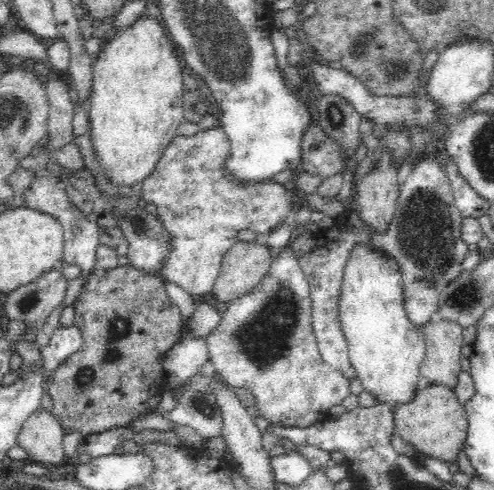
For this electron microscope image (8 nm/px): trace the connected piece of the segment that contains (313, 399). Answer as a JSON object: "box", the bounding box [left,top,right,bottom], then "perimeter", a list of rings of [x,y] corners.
{"box":[207,244,351,429],"perimeter":[[[286,244],[280,248],[266,276],[251,293],[231,300],[227,310],[221,313],[220,322],[207,336],[209,361],[226,383],[234,388],[246,389],[256,400],[259,415],[271,425],[308,429],[322,418],[322,412],[342,404],[351,393],[351,380],[339,371],[332,370],[319,353],[314,336],[311,315],[311,296],[308,281],[301,270],[299,260]]]}

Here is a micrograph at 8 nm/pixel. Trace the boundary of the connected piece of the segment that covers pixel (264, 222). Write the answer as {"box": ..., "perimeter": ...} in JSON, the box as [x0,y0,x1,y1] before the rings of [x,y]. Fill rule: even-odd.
{"box":[141,127,298,298],"perimeter":[[[216,127],[210,128],[210,130],[203,130],[194,133],[192,136],[178,136],[176,135],[170,144],[165,148],[162,158],[160,158],[158,164],[156,164],[157,168],[155,172],[152,172],[152,175],[148,179],[144,179],[141,183],[141,193],[143,194],[143,199],[147,203],[153,203],[156,205],[158,217],[163,221],[164,226],[168,229],[168,233],[170,233],[170,244],[172,244],[172,248],[170,248],[170,254],[168,254],[168,258],[164,260],[164,268],[162,268],[162,276],[165,281],[174,282],[174,284],[178,284],[180,288],[183,288],[188,294],[205,294],[207,298],[209,298],[213,286],[215,284],[216,277],[221,271],[221,260],[224,258],[224,255],[236,244],[237,238],[236,234],[240,232],[240,230],[250,230],[250,232],[254,232],[254,234],[266,234],[274,231],[276,226],[280,226],[286,222],[286,220],[291,221],[291,217],[295,209],[297,208],[298,203],[298,195],[292,190],[291,186],[282,185],[280,183],[276,183],[272,180],[270,181],[250,181],[246,184],[238,184],[236,183],[236,177],[232,177],[232,174],[228,173],[228,170],[225,169],[225,165],[227,164],[228,156],[230,156],[231,152],[231,142],[227,137],[226,131],[224,131],[224,127]]]}

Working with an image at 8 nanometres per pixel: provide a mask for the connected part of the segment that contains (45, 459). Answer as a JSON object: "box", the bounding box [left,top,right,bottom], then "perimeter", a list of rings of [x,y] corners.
{"box":[17,407,67,466],"perimeter":[[[41,407],[24,421],[17,445],[27,451],[30,464],[62,466],[67,462],[63,450],[65,434],[56,416]]]}

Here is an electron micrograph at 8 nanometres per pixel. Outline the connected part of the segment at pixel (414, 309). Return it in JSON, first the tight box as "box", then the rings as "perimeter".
{"box":[339,243,439,407],"perimeter":[[[373,243],[360,244],[352,250],[340,290],[339,321],[347,340],[350,363],[362,381],[364,391],[374,394],[378,403],[388,403],[393,407],[410,403],[416,396],[420,365],[425,357],[425,340],[419,331],[437,316],[439,301],[436,287],[429,280],[404,283],[399,264],[386,252],[376,250]]]}

